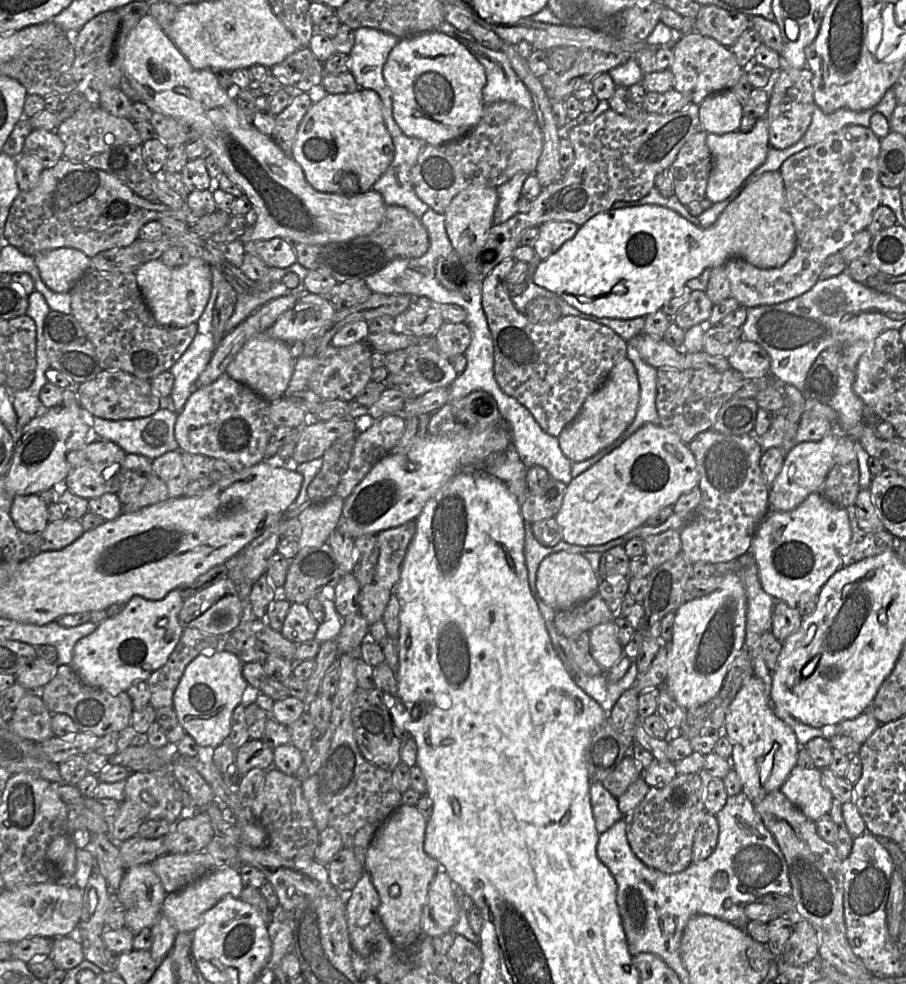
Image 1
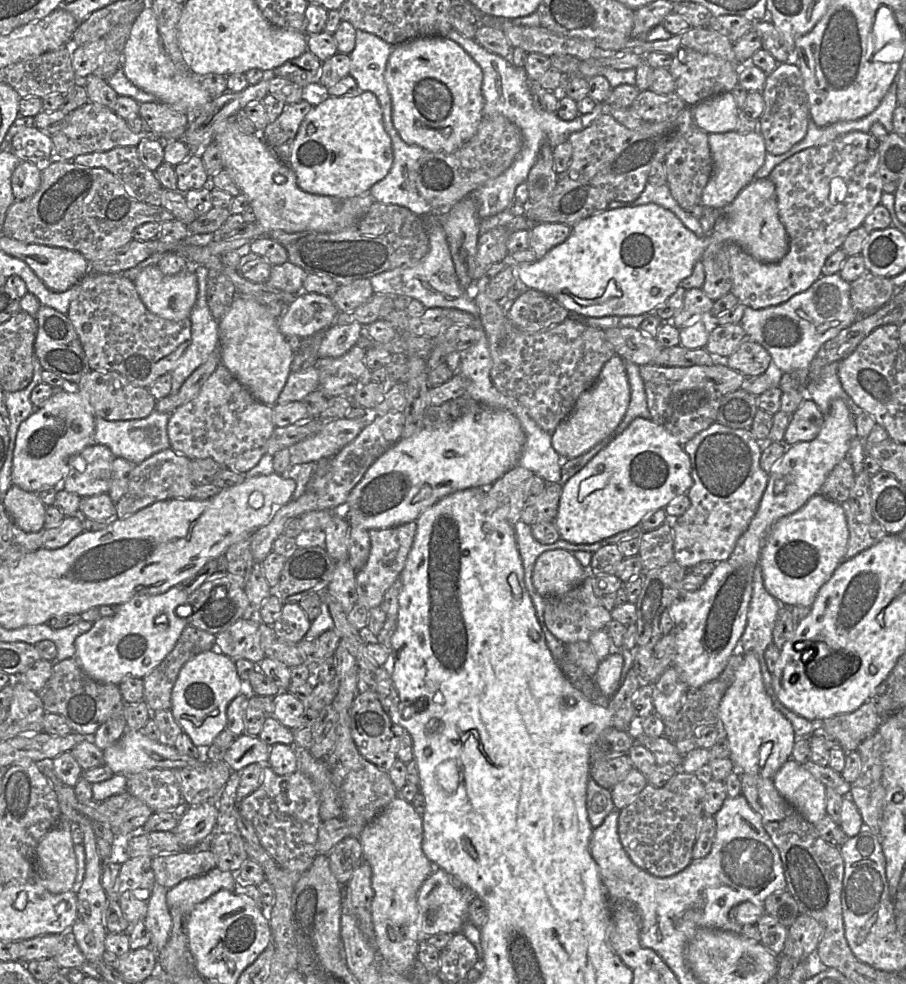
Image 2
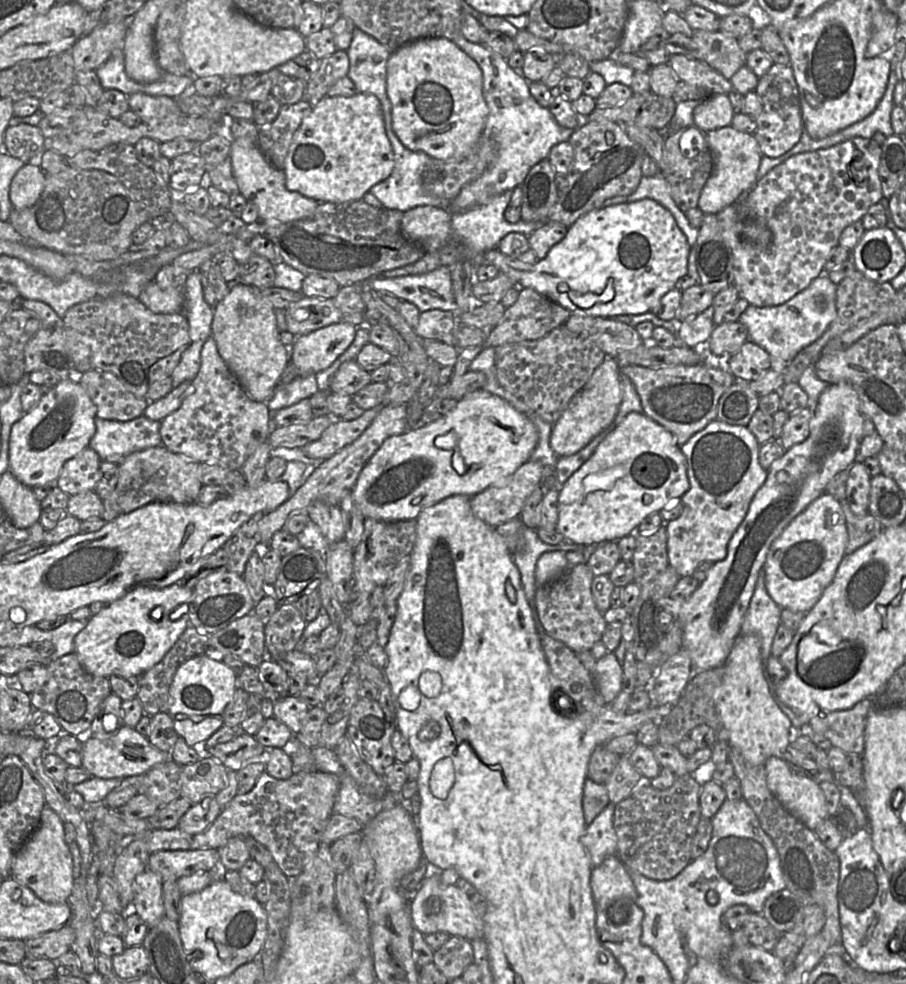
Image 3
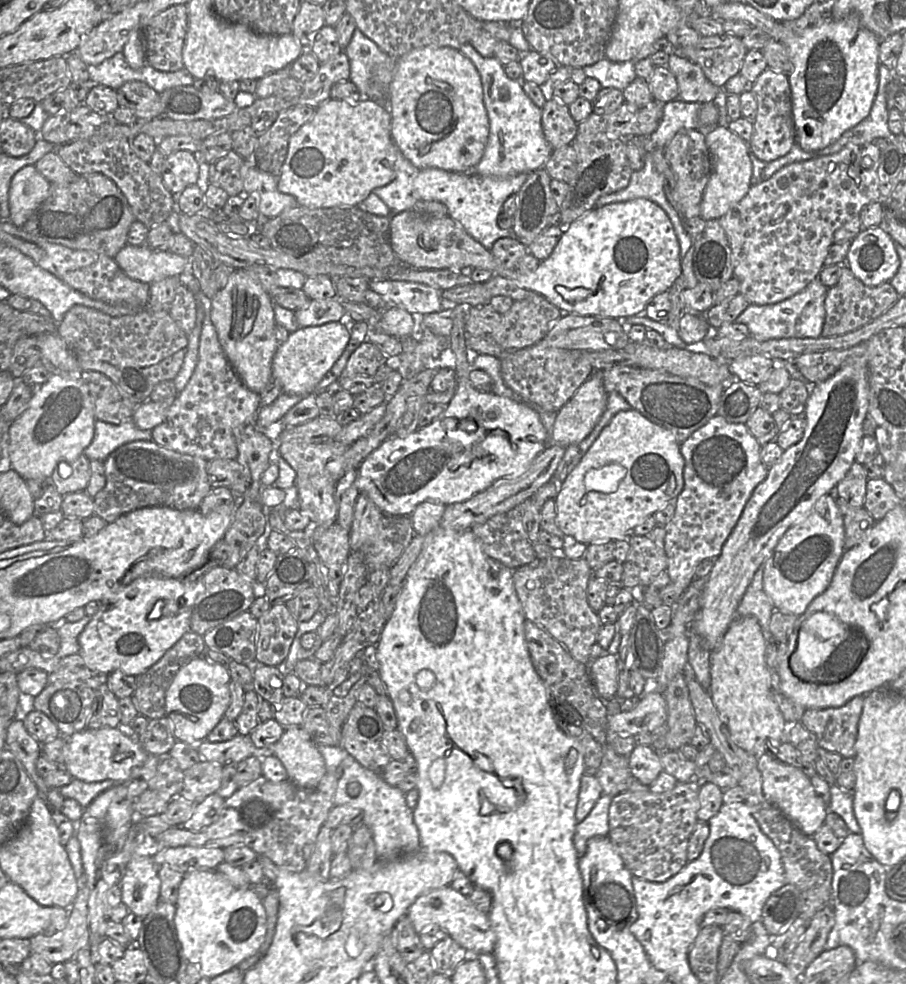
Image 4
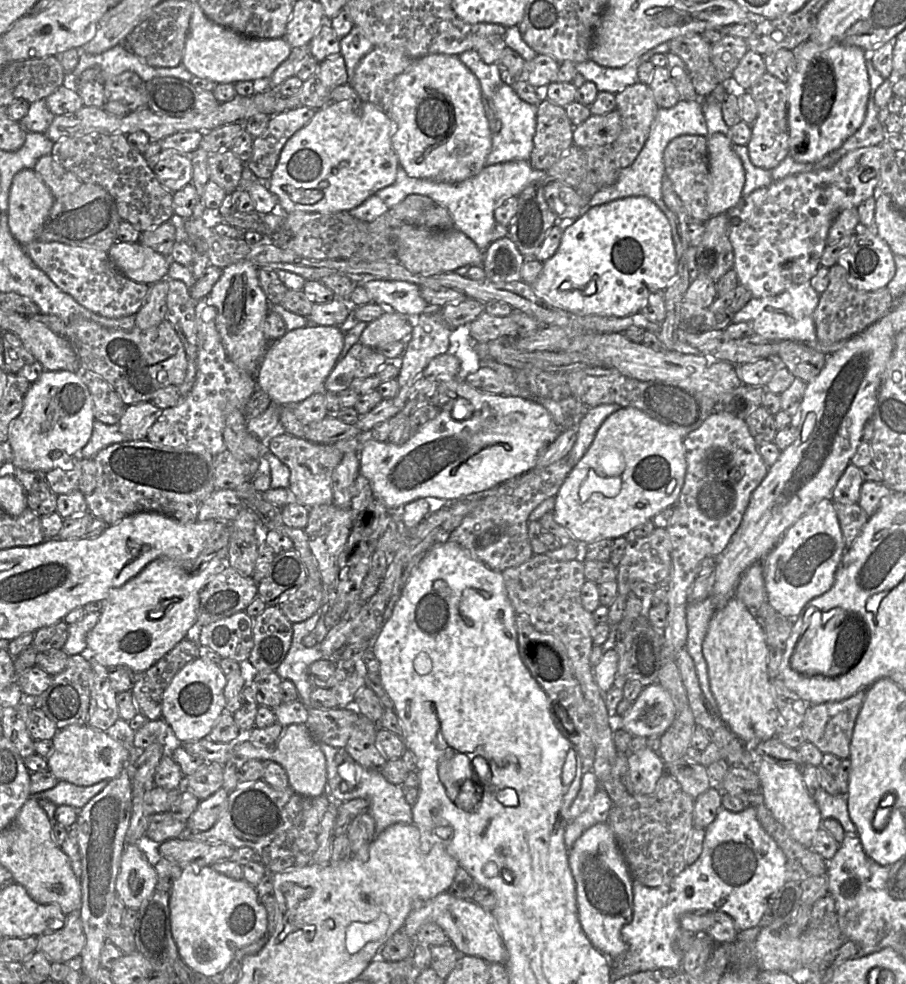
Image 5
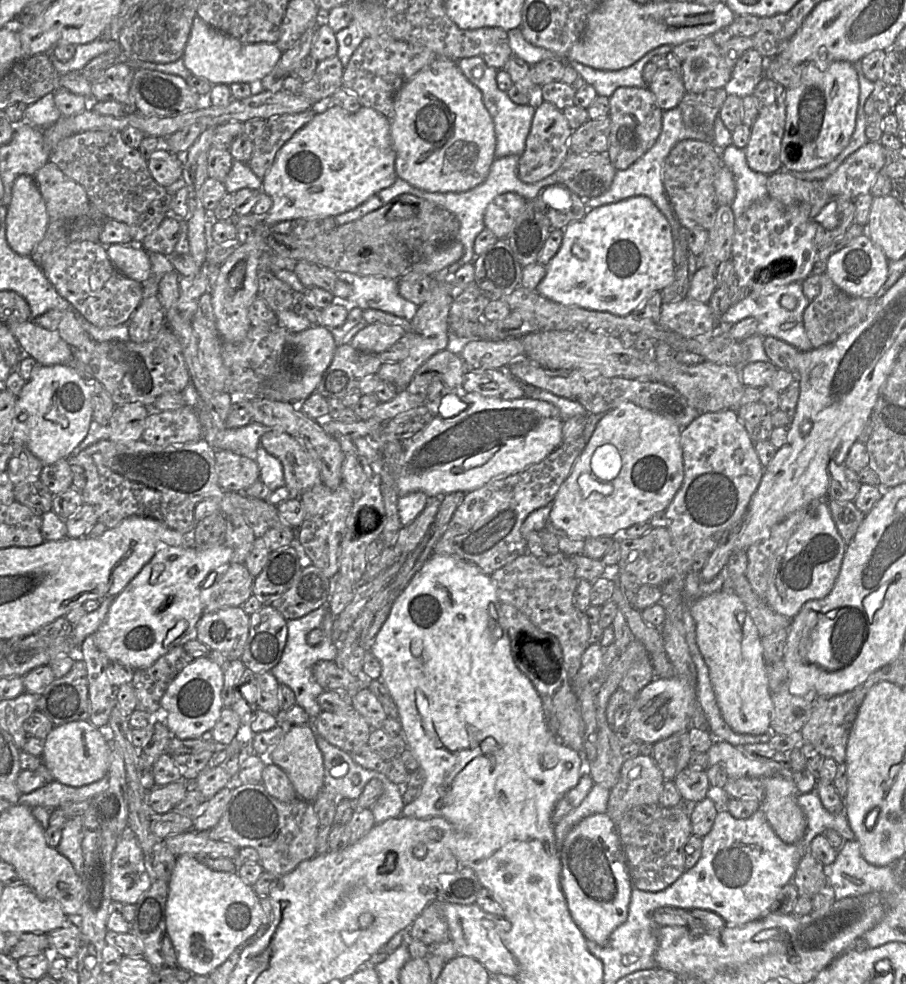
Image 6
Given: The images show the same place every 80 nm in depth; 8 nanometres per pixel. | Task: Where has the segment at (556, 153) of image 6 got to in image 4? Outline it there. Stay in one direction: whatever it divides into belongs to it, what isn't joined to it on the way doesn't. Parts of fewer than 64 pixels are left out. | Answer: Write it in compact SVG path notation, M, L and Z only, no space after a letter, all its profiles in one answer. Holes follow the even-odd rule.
M554 98L547 100L542 107L542 128L544 136L553 150L571 145L577 135L578 123L569 112L569 106Z

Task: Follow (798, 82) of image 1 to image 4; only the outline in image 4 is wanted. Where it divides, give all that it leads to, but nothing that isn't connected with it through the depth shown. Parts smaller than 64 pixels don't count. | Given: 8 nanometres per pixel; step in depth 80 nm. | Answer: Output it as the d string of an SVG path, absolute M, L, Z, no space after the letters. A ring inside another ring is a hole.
M766 69L755 80L750 92L757 101L757 114L753 121L753 133L748 146L751 153L759 160L769 163L786 155L796 142L789 76Z

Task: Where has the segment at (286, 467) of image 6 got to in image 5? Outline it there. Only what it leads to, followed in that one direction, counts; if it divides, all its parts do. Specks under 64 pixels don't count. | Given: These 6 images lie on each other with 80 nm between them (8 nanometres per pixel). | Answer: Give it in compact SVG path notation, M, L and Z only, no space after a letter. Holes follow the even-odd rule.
M384 421L372 429L345 440L332 444L319 444L300 439L288 434L271 438L266 442L267 451L275 455L290 470L288 491L295 502L311 508L316 505L333 503L332 473L347 453L359 453L361 447L370 440L387 441L391 432L391 424Z

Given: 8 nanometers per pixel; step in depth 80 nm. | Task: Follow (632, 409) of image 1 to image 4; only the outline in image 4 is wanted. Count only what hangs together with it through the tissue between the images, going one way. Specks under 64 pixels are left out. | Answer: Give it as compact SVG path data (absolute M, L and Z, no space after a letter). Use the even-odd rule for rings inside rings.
M595 371L558 411L550 444L566 448L585 439L604 413L607 398L601 371Z

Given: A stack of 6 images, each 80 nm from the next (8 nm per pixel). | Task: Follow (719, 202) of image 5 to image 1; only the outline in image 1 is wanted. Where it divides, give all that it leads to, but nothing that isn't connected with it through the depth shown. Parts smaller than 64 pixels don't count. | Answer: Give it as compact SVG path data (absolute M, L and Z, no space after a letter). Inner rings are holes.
M767 112L766 115L757 119L751 131L737 130L726 134L708 133L706 143L712 155L712 170L705 198L715 204L726 200L754 170L765 162L770 147Z

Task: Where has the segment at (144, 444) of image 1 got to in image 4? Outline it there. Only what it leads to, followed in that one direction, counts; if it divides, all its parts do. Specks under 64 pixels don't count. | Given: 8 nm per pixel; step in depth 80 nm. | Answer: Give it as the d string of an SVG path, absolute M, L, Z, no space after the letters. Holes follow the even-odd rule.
M96 419L93 439L83 455L89 460L104 462L120 446L134 441L150 441L151 437L150 430L137 428L131 420L114 425Z

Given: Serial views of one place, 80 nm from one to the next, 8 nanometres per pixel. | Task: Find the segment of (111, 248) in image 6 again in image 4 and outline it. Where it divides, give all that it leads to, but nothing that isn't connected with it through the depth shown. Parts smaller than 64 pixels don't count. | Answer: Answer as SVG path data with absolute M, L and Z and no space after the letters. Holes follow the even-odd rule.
M126 244L114 260L131 279L151 284L166 277L179 276L188 258L170 251L152 251L143 245Z

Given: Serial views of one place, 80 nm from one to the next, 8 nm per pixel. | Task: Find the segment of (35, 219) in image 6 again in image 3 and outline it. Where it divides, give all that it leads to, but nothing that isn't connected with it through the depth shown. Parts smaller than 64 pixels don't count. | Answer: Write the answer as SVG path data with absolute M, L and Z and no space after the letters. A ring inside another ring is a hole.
M25 163L11 181L12 207L21 210L34 205L44 189L45 179L45 173L38 165Z

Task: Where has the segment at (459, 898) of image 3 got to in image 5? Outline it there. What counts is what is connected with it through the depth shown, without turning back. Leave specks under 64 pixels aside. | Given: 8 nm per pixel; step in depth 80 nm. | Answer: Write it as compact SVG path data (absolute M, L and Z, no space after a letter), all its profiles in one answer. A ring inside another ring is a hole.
M447 891L442 892L414 907L406 918L403 930L407 936L414 938L418 929L426 923L440 926L460 955L477 956L487 963L504 964L506 961L506 948L494 915L473 900L459 899Z

